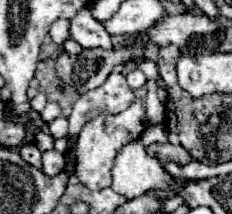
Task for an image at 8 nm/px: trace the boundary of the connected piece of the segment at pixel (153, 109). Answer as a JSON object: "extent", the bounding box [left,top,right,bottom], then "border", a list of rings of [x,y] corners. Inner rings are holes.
{"extent":[145,80,165,124],"border":[[[153,80],[147,82],[147,102],[145,102],[145,108],[147,108],[147,118],[153,124],[161,124],[163,122],[165,106],[157,98],[157,84]]]}

